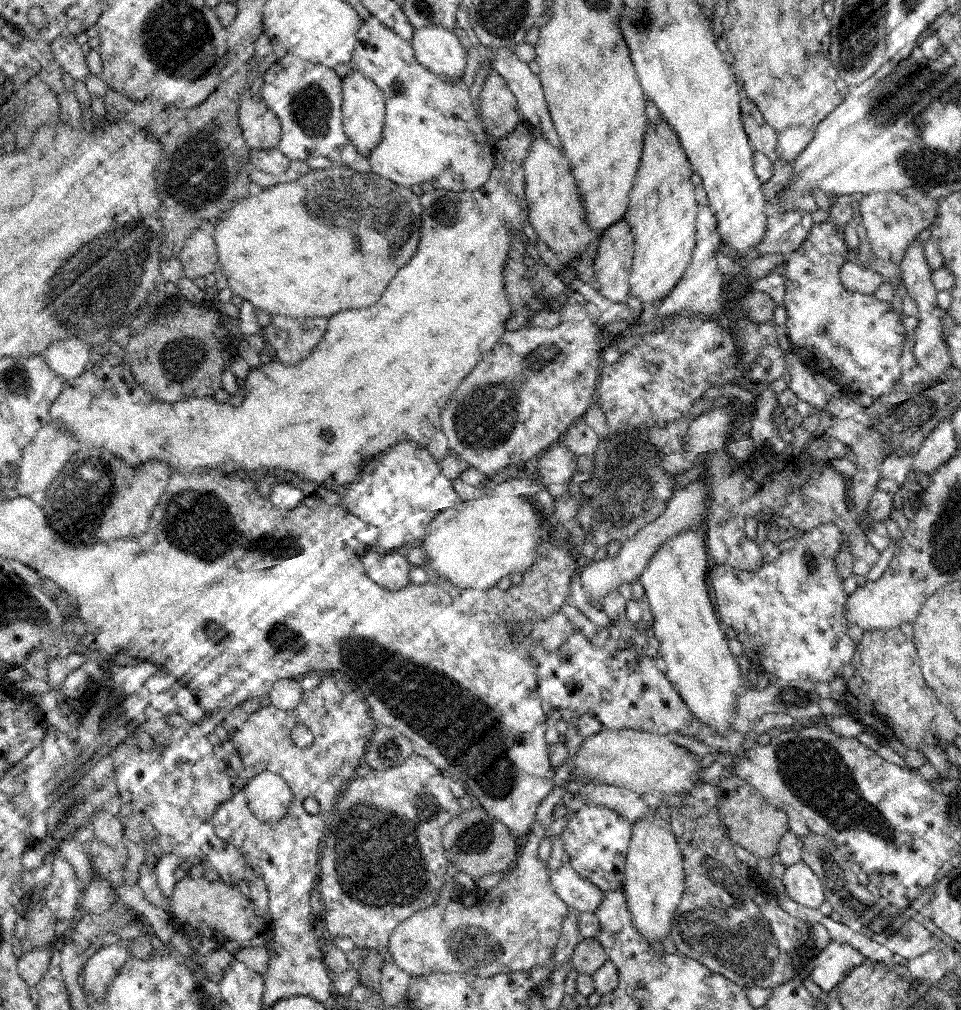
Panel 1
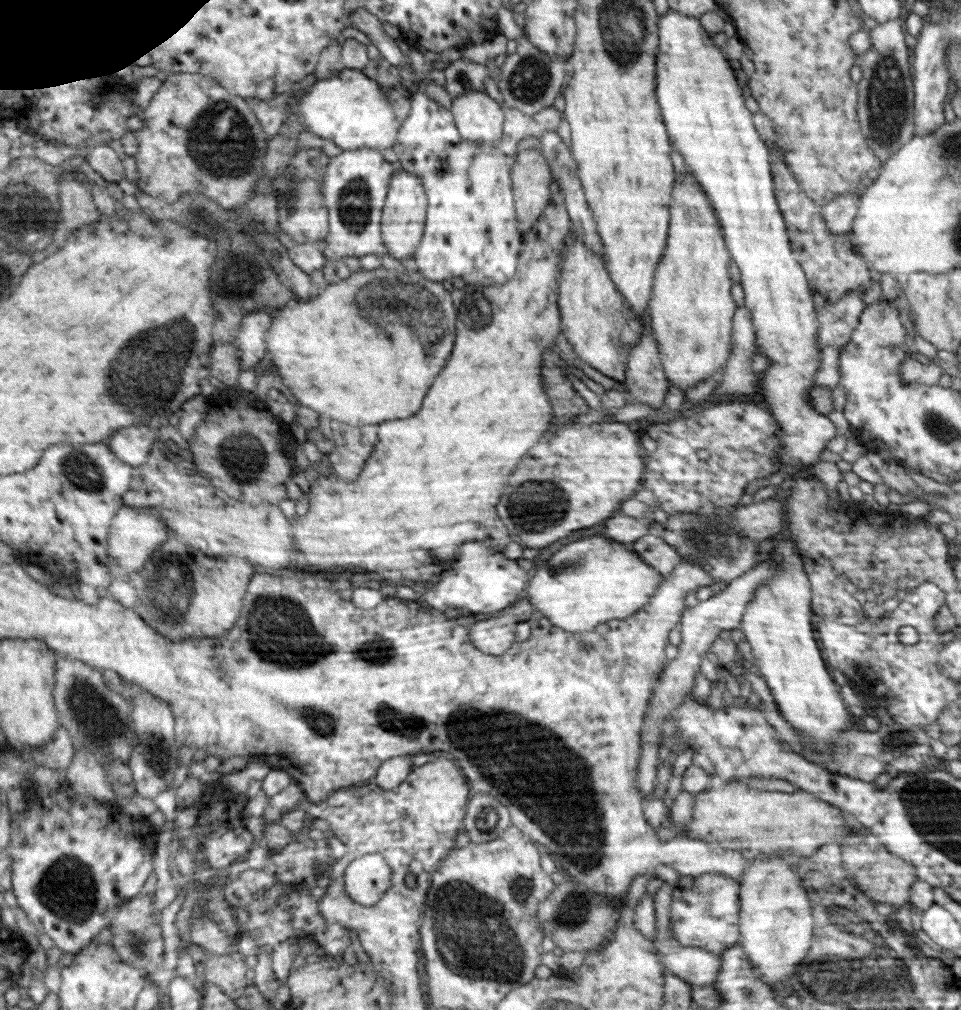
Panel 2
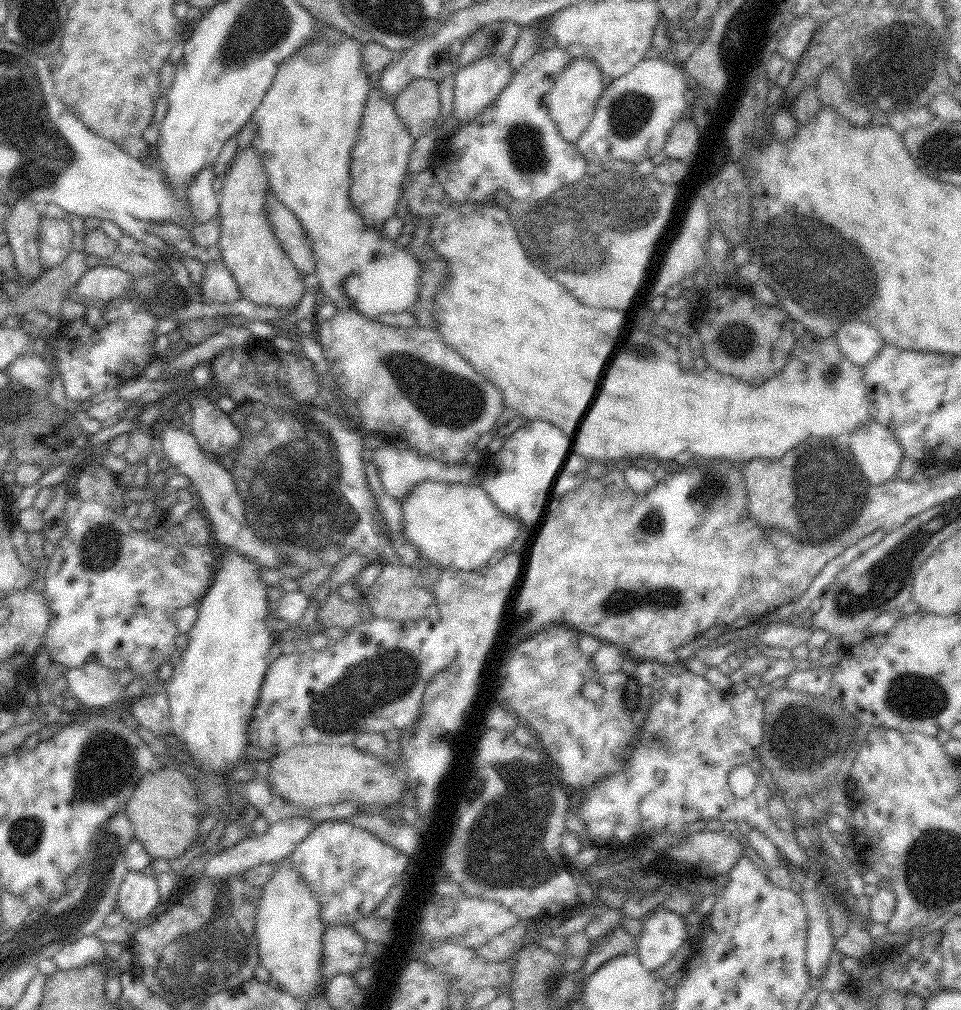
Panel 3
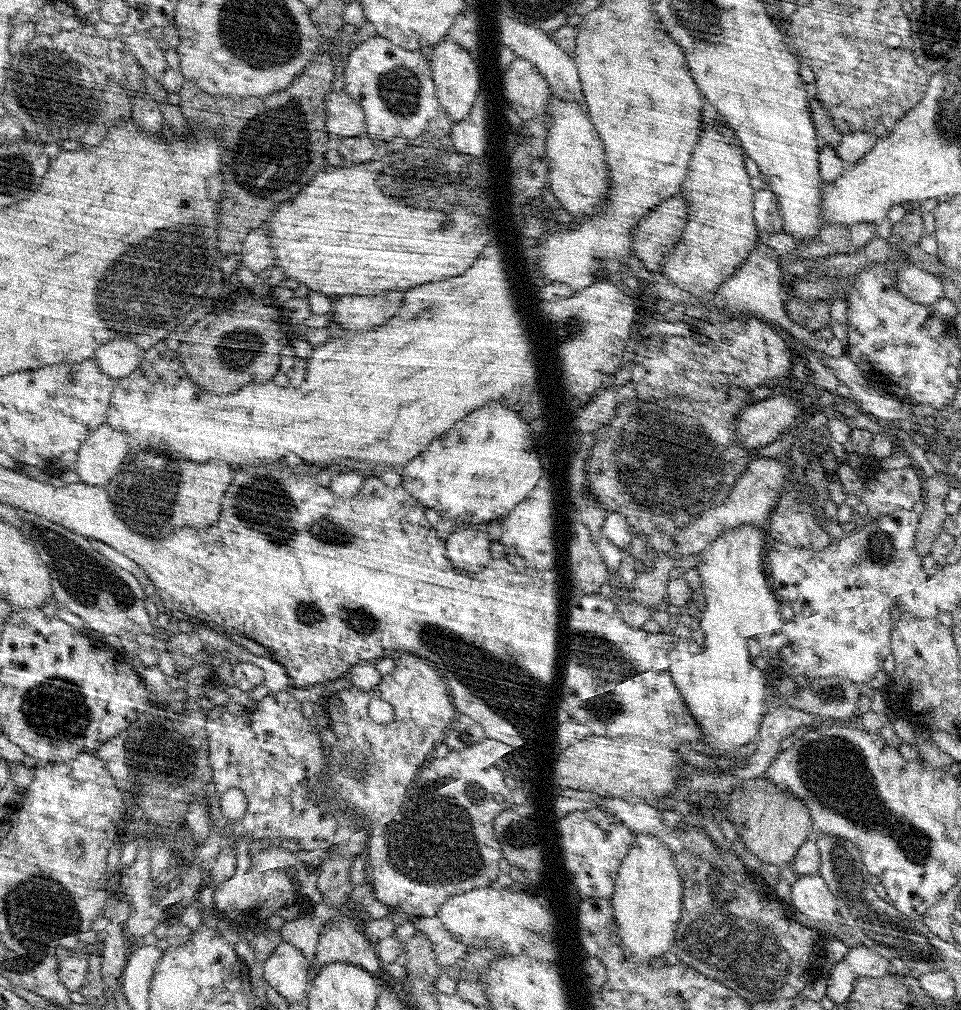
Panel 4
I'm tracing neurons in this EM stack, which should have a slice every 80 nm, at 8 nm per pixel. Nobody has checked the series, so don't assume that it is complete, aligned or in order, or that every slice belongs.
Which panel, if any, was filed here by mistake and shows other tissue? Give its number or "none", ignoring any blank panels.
none

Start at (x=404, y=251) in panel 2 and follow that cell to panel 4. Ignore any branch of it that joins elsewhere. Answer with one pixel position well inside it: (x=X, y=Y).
(x=456, y=78)

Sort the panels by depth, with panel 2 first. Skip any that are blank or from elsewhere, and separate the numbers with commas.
2, 1, 4, 3

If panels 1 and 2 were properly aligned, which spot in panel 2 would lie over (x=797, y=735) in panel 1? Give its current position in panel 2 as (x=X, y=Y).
(x=918, y=780)

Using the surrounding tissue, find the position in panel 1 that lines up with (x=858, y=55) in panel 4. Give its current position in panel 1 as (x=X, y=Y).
(x=782, y=58)

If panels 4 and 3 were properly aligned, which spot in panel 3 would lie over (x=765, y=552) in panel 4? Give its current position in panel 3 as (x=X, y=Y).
(x=211, y=563)

